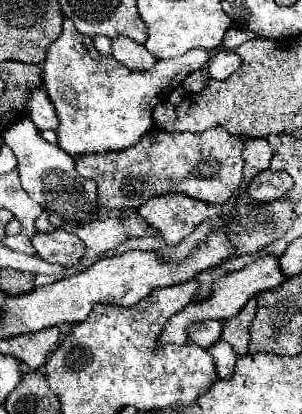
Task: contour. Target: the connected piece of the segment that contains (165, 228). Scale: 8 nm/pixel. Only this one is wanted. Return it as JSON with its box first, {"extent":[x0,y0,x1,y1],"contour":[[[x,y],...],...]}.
{"extent":[137,194,237,246],"contour":[[[161,194],[161,196],[153,196],[149,198],[141,208],[137,208],[137,214],[151,226],[157,230],[159,238],[167,244],[167,246],[177,246],[183,238],[187,238],[195,226],[199,226],[205,220],[211,218],[225,218],[235,210],[237,198],[231,198],[225,206],[209,206],[205,202],[197,202],[185,194]]]}

